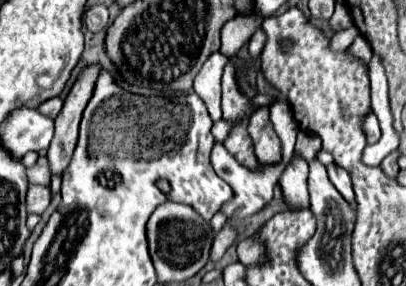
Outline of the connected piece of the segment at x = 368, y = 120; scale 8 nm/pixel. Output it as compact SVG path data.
M367 112L361 120L361 128L363 128L363 134L367 136L367 144L375 144L379 138L381 138L381 130L379 130L379 120L373 112Z

